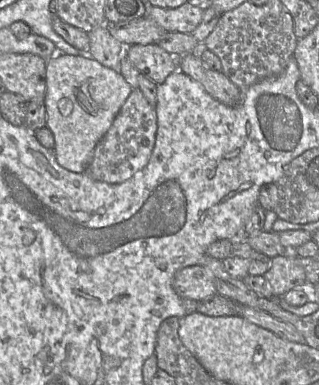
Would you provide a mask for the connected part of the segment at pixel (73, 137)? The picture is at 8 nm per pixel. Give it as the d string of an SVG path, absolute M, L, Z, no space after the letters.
M58 53L46 63L46 127L54 135L58 164L75 173L84 173L97 143L111 127L133 88L124 77L94 60Z

